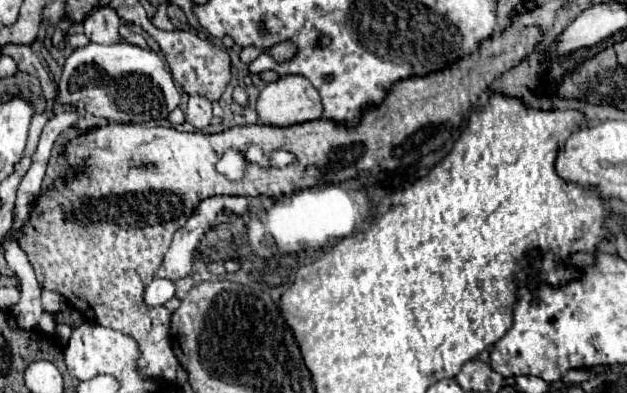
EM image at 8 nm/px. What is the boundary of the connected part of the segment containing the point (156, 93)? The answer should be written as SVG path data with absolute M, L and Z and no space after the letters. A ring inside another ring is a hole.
M87 43L85 47L75 49L67 57L63 77L59 81L61 103L81 105L95 117L105 117L117 123L147 123L151 119L167 119L167 115L179 105L179 99L181 95L159 53L129 43Z

